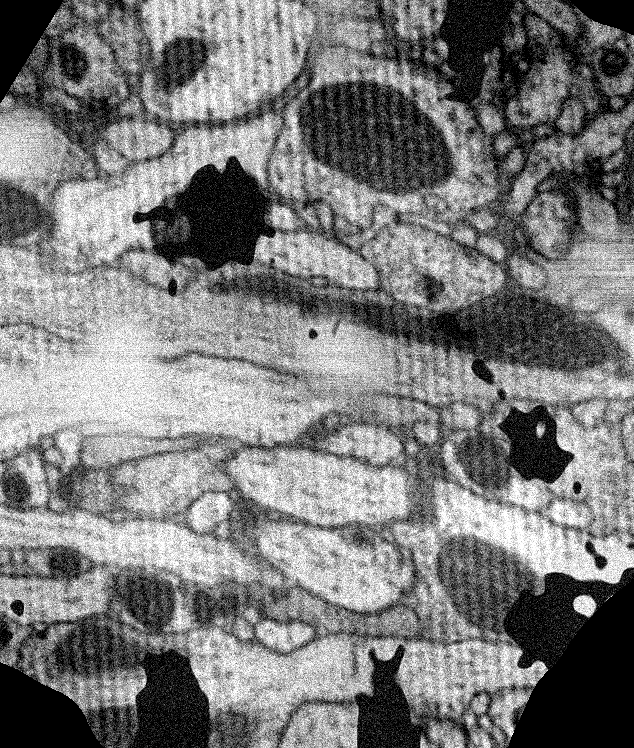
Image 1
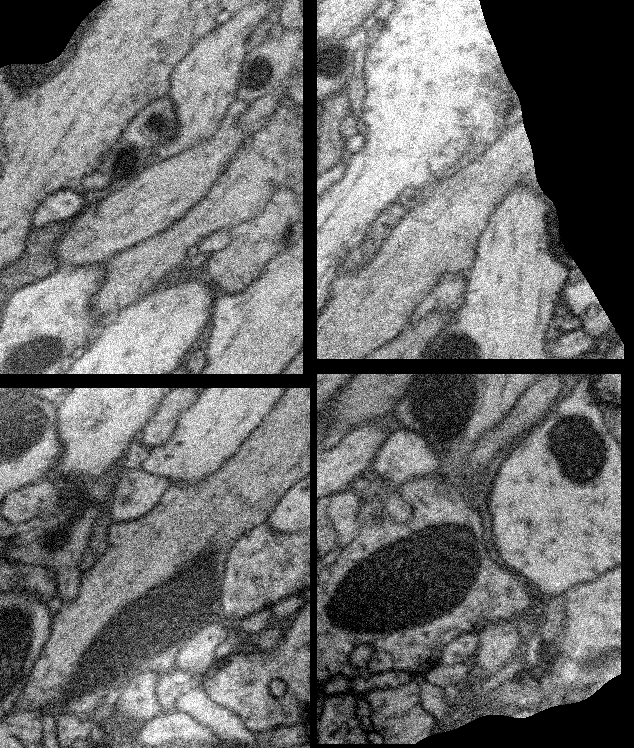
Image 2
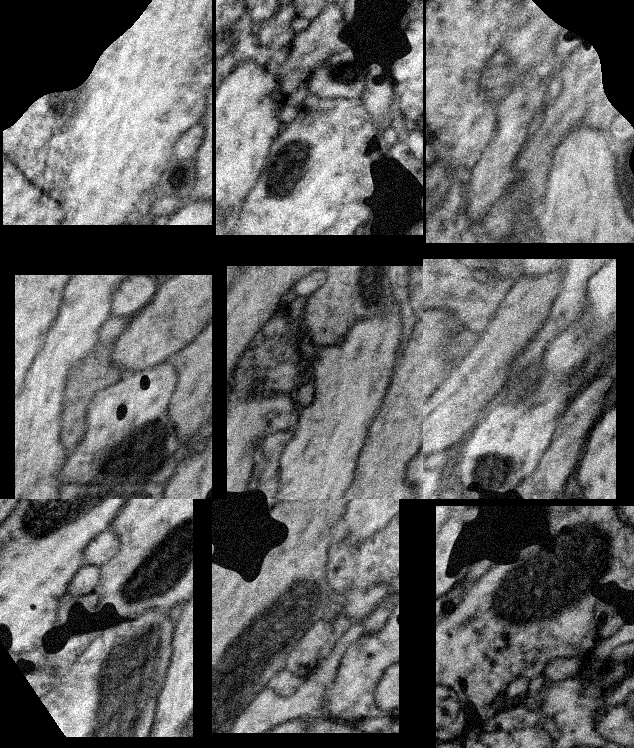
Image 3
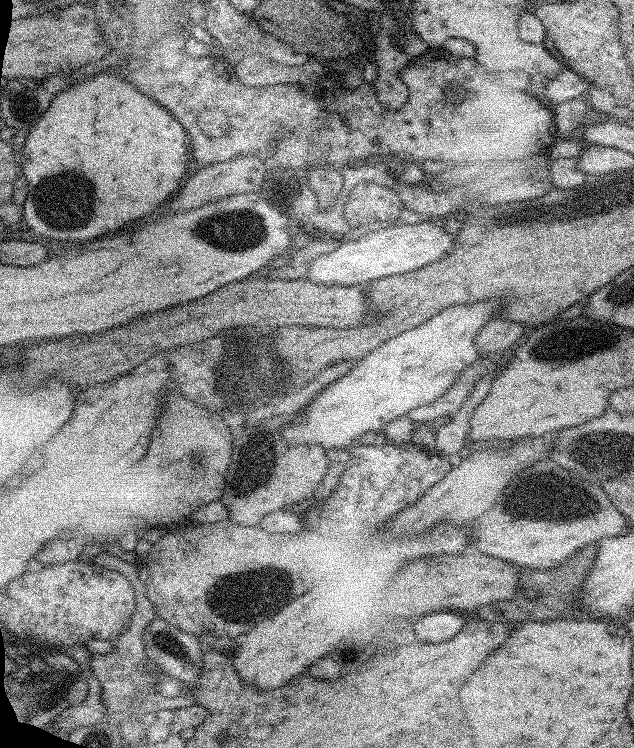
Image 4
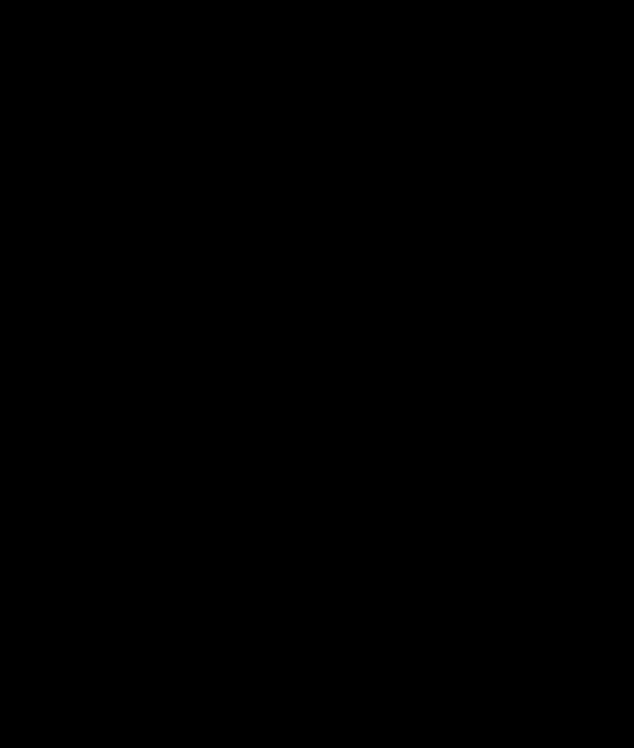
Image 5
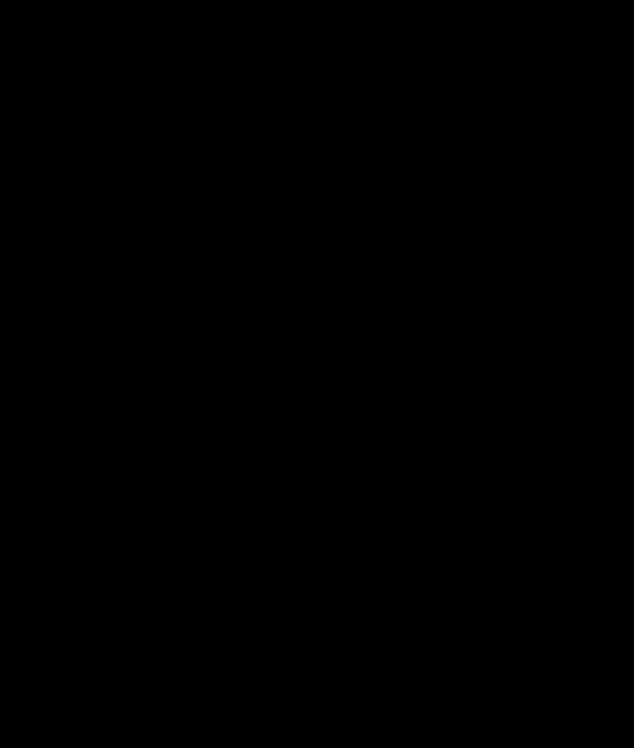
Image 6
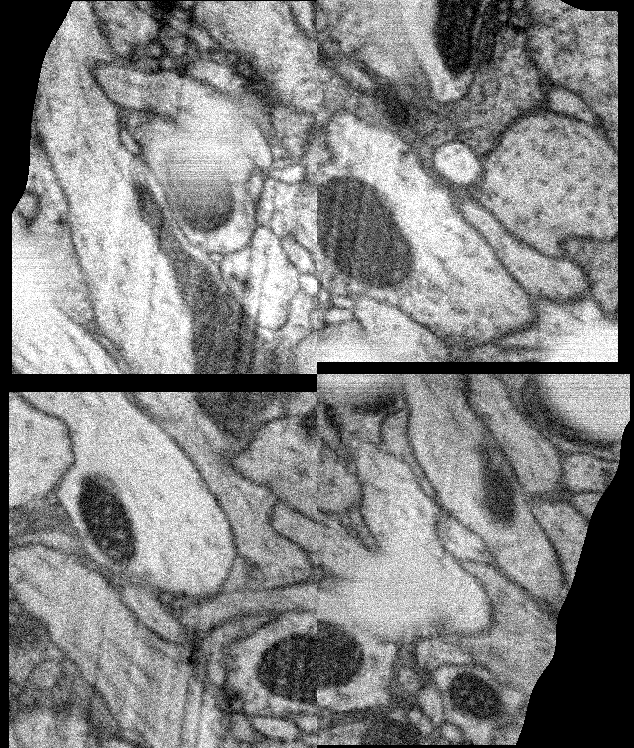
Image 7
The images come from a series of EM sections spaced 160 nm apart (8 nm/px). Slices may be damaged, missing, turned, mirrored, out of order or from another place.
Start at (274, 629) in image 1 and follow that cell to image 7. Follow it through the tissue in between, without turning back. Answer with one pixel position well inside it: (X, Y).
(458, 162)

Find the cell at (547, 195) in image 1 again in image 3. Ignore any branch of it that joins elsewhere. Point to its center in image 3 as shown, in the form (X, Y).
(543, 593)

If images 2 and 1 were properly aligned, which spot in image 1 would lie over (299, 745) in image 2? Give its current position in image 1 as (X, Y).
(563, 143)

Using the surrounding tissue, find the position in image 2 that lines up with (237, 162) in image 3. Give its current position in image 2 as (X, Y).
(182, 138)

